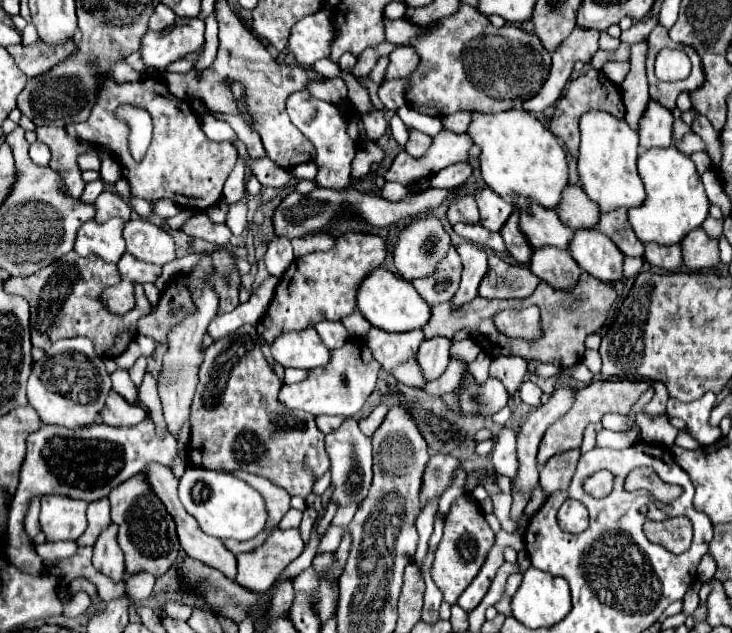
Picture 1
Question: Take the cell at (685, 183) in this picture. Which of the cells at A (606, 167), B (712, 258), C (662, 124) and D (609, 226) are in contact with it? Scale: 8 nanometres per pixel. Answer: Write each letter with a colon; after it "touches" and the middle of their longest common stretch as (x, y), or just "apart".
A: touches (641, 180)
B: touches (688, 233)
C: touches (655, 147)
D: touches (632, 228)

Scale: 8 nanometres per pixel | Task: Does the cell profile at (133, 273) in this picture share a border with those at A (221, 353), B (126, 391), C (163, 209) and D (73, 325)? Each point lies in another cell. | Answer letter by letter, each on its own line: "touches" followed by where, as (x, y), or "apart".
A: apart
B: apart
C: apart
D: touches (118, 272)

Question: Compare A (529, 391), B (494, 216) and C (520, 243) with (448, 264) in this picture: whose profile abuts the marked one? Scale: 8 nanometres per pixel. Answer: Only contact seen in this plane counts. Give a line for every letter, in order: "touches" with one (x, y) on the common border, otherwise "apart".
A: apart
B: apart
C: apart

